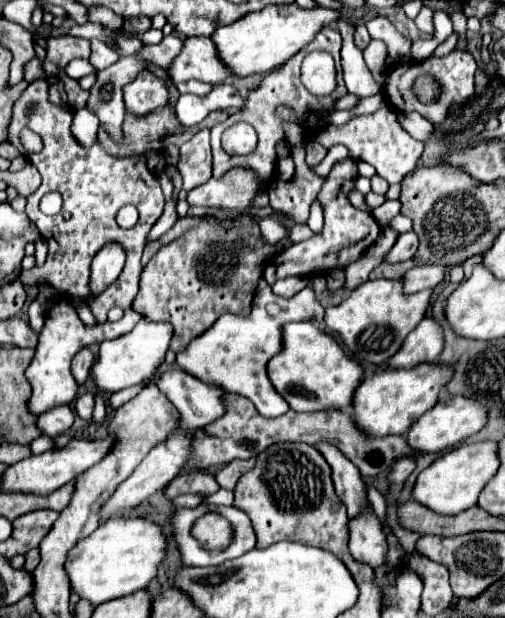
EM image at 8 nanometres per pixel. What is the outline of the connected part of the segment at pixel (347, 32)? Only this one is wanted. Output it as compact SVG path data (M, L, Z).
M342 17L342 21L338 21L336 29L340 31L340 35L344 39L342 73L344 73L344 83L346 83L348 93L352 93L356 97L376 95L380 91L380 87L364 63L362 51L354 45L354 27L346 21L346 17Z

